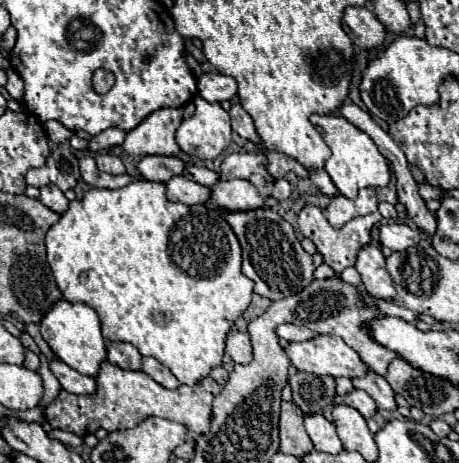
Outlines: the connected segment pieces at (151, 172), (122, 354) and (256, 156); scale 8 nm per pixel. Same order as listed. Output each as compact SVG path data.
M145 155L139 165L137 171L141 173L143 179L147 181L159 181L159 183L167 183L171 177L181 175L183 169L187 167L187 163L181 157L167 157L167 155Z
M109 341L107 343L107 359L121 369L141 369L141 353L131 345L131 343L119 343L119 341Z
M231 153L221 163L221 181L245 179L251 181L261 197L269 197L275 179L267 171L267 157L263 153Z

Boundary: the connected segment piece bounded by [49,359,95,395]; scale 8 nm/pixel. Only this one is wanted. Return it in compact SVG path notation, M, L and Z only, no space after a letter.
M51 359L49 361L49 369L51 373L57 377L57 381L61 383L61 387L69 393L93 393L95 391L95 379L77 373L75 369L71 369L69 365L65 365L61 359Z

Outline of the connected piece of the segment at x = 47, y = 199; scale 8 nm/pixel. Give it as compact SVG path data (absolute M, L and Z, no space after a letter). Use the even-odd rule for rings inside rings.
M45 185L45 187L41 189L39 201L41 201L45 207L53 209L55 213L59 213L59 215L65 213L65 211L67 211L67 205L69 205L67 197L63 195L63 191L61 191L57 185Z

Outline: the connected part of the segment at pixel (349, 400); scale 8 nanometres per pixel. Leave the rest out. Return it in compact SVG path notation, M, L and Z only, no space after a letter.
M353 389L345 395L335 395L333 403L343 403L343 405L351 405L355 407L365 419L369 419L375 411L377 411L377 405L375 401L365 393L365 391L359 391L359 389Z

